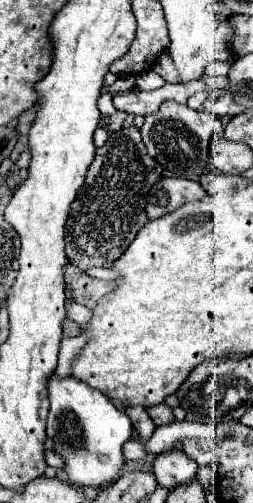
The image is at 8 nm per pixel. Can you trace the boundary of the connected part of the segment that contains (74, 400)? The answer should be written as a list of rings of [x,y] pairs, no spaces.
[[[53,373],[47,389],[51,401],[47,435],[55,441],[55,451],[65,457],[67,481],[77,487],[101,487],[113,483],[125,463],[121,447],[131,439],[133,431],[129,417],[117,409],[107,395],[75,377],[57,377]]]

